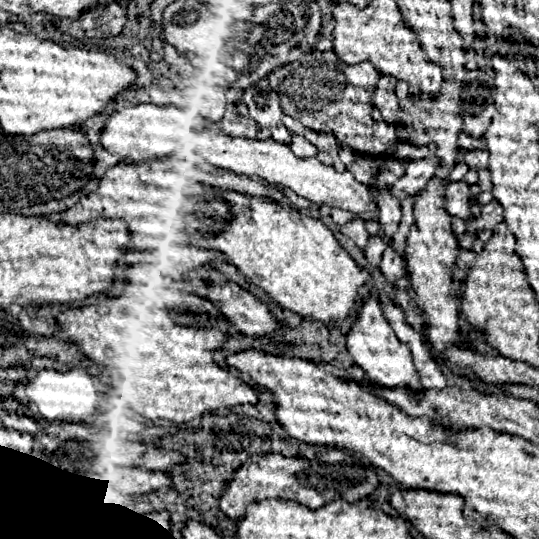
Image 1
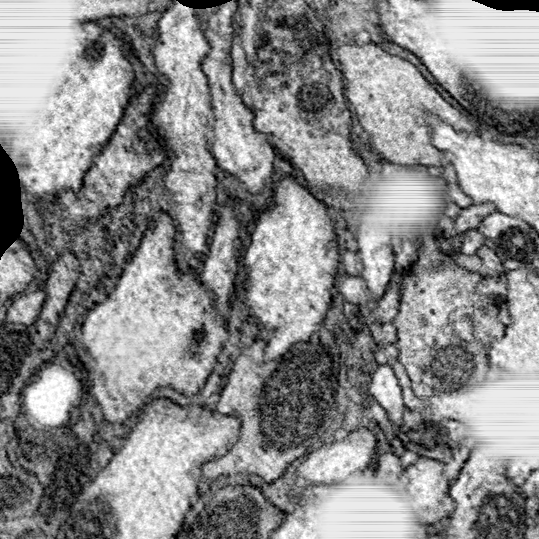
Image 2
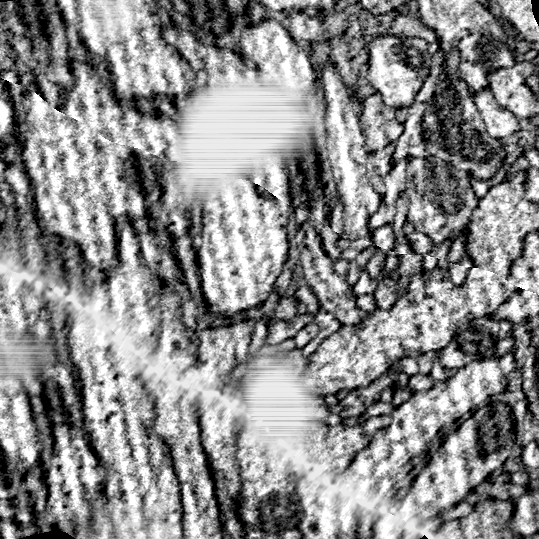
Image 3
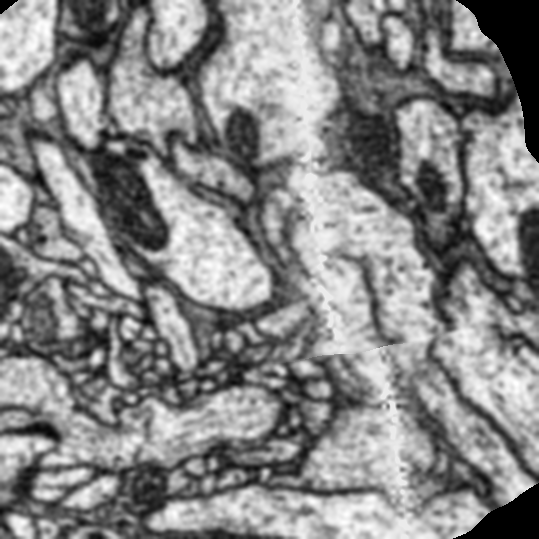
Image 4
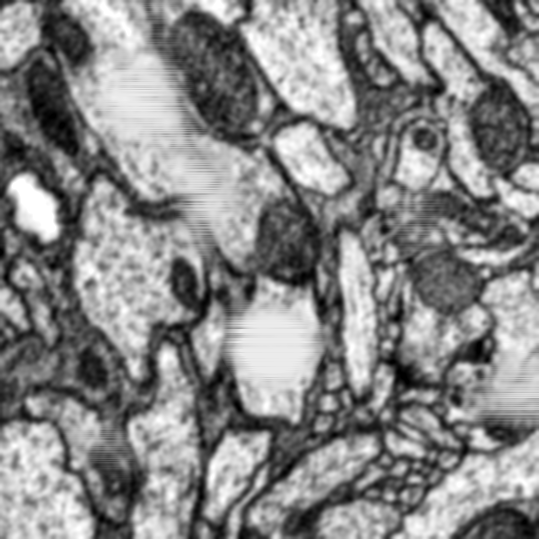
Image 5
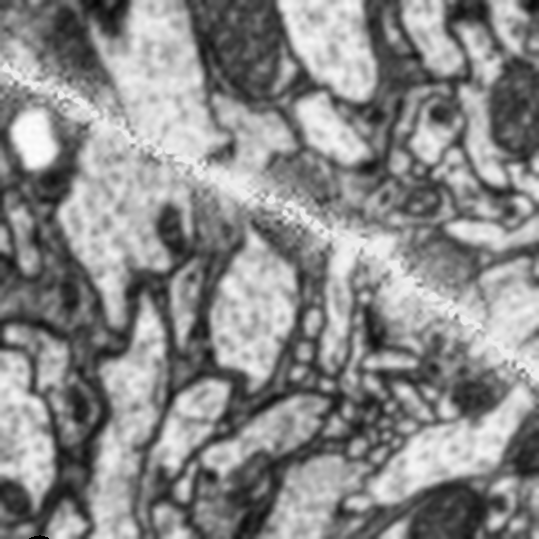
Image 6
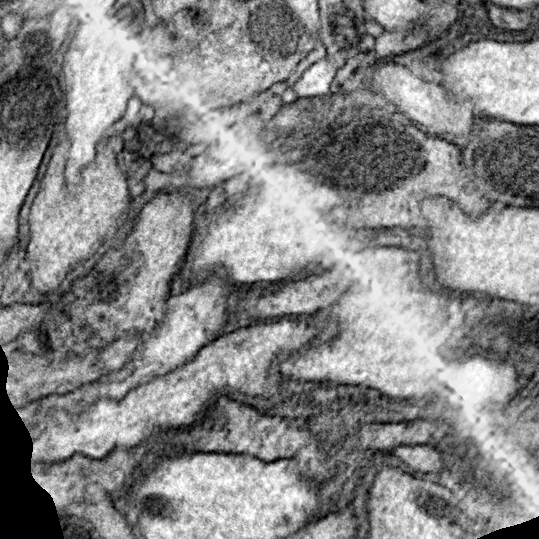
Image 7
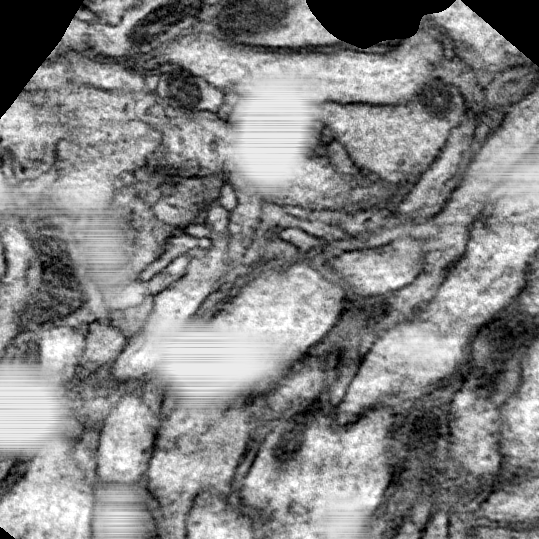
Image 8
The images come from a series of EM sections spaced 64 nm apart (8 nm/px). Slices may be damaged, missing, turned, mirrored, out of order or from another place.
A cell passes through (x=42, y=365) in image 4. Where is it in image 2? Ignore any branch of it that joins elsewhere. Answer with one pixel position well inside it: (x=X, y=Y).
(x=536, y=338)

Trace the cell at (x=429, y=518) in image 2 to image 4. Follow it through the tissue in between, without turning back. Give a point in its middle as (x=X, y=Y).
(x=0, y=200)

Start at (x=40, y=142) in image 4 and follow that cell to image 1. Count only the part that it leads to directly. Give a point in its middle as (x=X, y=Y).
(x=271, y=161)

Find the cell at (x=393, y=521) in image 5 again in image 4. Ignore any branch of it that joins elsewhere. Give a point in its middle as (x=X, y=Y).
(x=370, y=448)

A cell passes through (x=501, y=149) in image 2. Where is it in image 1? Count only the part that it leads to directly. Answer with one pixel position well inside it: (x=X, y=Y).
(x=512, y=140)

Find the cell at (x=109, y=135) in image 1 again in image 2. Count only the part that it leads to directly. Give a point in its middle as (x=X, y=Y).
(x=332, y=461)

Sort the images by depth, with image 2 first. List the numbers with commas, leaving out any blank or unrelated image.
2, 7, 6, 5, 1, 8, 3, 4

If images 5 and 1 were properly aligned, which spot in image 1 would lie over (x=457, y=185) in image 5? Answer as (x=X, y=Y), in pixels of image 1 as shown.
(x=235, y=29)

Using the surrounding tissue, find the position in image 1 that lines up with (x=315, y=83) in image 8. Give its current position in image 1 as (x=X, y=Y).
(x=526, y=219)

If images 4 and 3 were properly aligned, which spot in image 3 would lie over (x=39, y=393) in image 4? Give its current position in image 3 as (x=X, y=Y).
(x=493, y=233)

